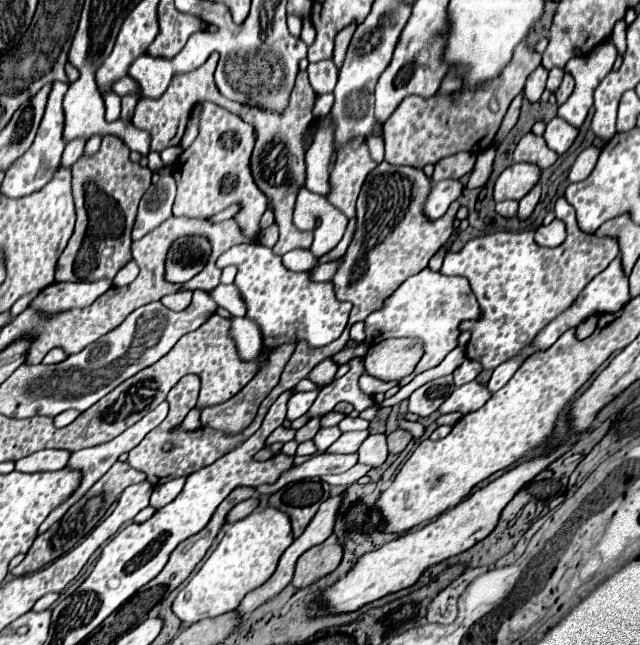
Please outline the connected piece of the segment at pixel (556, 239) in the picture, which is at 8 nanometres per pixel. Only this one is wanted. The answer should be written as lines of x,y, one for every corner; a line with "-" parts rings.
553,220
549,225
541,225
535,234
535,239
545,247
556,247
566,238
564,236
564,224

